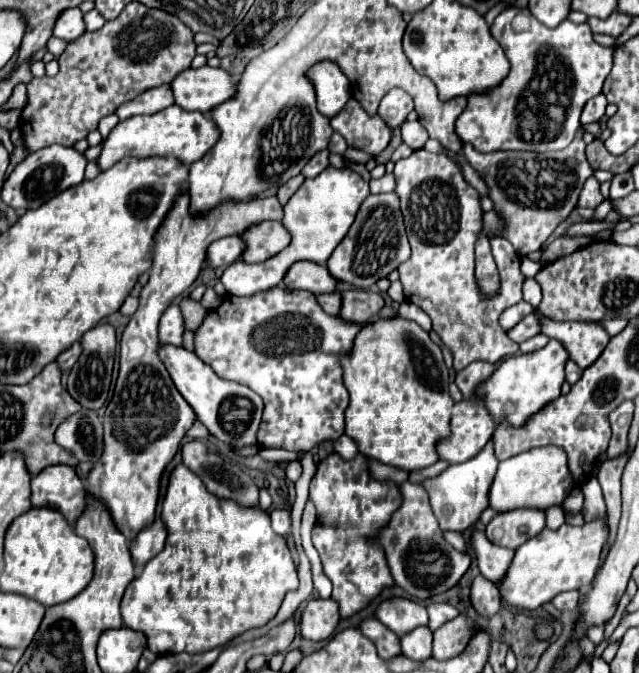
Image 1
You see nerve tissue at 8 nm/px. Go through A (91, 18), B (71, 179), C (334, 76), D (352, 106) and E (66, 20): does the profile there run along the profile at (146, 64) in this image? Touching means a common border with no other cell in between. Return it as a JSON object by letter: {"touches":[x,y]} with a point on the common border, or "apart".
{"A":{"touches":[96,29]},"B":{"touches":[51,145]},"C":"apart","D":"apart","E":{"touches":[76,37]}}

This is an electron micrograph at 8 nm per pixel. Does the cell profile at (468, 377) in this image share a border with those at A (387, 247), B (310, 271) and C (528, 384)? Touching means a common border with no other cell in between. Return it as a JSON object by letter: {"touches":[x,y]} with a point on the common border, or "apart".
{"A":"apart","B":"apart","C":{"touches":[483,381]}}

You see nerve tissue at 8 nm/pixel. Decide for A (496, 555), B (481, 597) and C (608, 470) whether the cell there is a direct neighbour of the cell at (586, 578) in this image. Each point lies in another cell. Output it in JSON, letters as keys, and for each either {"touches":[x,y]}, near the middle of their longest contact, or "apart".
{"A":{"touches":[506,568]},"B":{"touches":[498,594]},"C":{"touches":[608,532]}}

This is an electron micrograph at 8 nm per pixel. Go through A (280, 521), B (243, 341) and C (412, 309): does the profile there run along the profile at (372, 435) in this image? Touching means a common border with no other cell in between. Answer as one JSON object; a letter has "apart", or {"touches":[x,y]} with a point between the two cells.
{"A":"apart","B":{"touches":[342,378]},"C":{"touches":[414,321]}}

